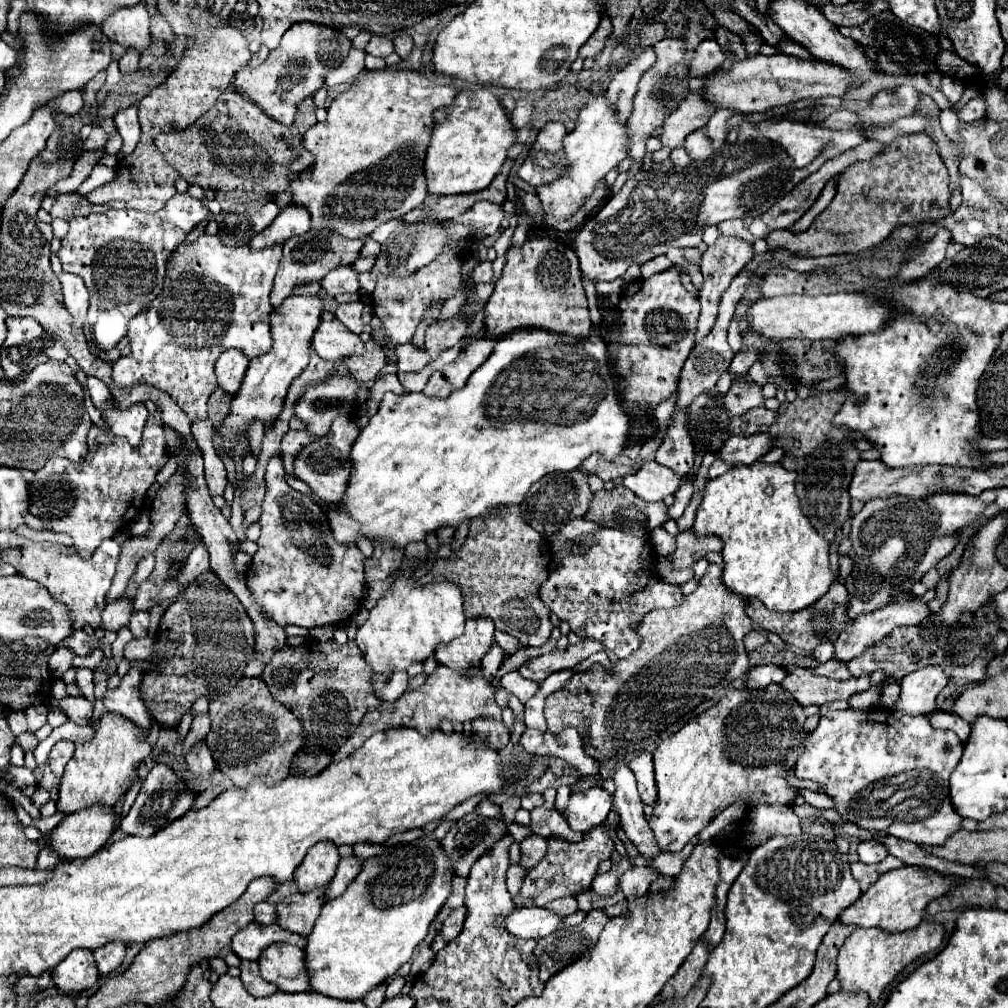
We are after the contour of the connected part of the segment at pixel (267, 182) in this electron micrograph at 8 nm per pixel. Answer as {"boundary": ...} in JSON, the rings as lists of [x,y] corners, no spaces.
{"boundary":[[[230,85],[190,129],[162,135],[158,147],[182,179],[216,191],[216,201],[222,209],[230,209],[238,201],[266,203],[286,189],[290,173],[306,171],[314,165],[314,155],[302,145],[306,129],[316,123],[314,109],[314,97],[306,97],[298,105],[294,123],[284,125]]]}

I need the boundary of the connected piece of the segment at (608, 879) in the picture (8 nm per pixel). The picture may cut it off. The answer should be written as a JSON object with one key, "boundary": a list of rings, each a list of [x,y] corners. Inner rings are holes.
{"boundary":[[[610,869],[608,873],[600,873],[594,877],[592,887],[590,887],[596,895],[604,895],[604,897],[612,897],[618,889],[618,871]]]}

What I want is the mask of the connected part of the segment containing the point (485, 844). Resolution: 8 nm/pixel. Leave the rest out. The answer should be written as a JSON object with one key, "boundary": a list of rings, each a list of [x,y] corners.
{"boundary":[[[510,797],[502,803],[502,819],[490,819],[490,817],[482,817],[478,813],[466,815],[458,821],[458,831],[454,835],[454,829],[442,839],[442,847],[446,849],[456,875],[460,877],[468,877],[474,861],[478,861],[486,851],[490,851],[490,847],[494,847],[494,843],[498,843],[500,839],[504,839],[508,835],[508,825],[514,823],[514,813],[520,809],[520,799],[518,797]]]}

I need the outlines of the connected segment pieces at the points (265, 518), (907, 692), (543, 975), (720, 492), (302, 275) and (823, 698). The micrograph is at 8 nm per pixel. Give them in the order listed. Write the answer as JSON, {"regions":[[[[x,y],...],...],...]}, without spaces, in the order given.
{"regions":[[[[274,455],[266,467],[266,497],[262,501],[262,535],[258,539],[258,553],[252,559],[250,573],[246,573],[246,583],[256,597],[256,603],[278,623],[278,625],[298,625],[304,629],[322,627],[328,623],[340,623],[350,619],[364,595],[364,555],[356,545],[338,543],[328,525],[326,513],[308,495],[294,491],[284,477],[282,455]]],[[[926,665],[900,681],[902,693],[894,705],[898,717],[906,715],[928,715],[936,709],[938,693],[950,683],[950,677],[938,665]]],[[[596,909],[590,911],[580,925],[562,927],[554,935],[538,939],[534,955],[540,967],[540,981],[546,983],[560,969],[580,959],[598,941],[604,925],[610,919],[612,917],[606,915],[602,909]]],[[[762,463],[752,465],[734,465],[728,473],[710,479],[704,489],[702,503],[696,513],[694,533],[696,535],[718,535],[724,541],[724,585],[742,595],[756,597],[772,611],[800,611],[816,603],[834,581],[840,579],[828,561],[828,541],[814,531],[808,517],[800,509],[800,501],[794,489],[796,473],[784,469],[780,463]]],[[[308,231],[302,237],[290,237],[284,243],[284,255],[282,255],[280,265],[278,265],[274,289],[270,293],[272,305],[278,307],[278,303],[282,303],[282,299],[286,299],[292,293],[294,285],[324,279],[334,267],[338,267],[342,263],[354,263],[360,257],[360,249],[362,249],[364,241],[366,241],[366,237],[350,241],[350,239],[344,239],[340,235],[322,235],[320,231]]],[[[788,667],[788,675],[782,685],[794,695],[802,707],[824,705],[836,699],[848,701],[854,693],[870,689],[870,675],[850,677],[848,681],[836,681],[830,677],[816,675],[806,667]]]]}

